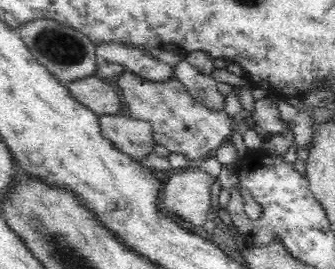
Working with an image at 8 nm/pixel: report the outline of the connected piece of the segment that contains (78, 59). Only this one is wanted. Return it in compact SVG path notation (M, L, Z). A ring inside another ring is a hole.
M51 19L24 23L18 30L32 55L62 84L93 76L97 70L96 45L81 32Z

